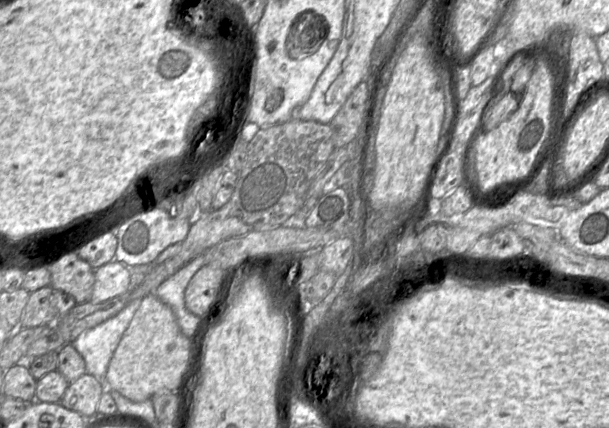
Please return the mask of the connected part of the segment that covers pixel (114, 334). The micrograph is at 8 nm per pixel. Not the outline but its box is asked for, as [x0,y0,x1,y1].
[72,299,142,380]

